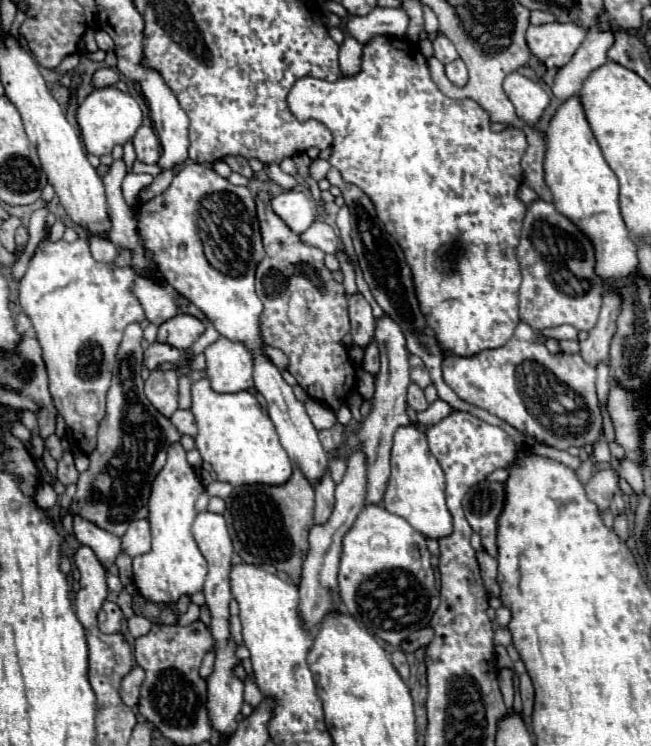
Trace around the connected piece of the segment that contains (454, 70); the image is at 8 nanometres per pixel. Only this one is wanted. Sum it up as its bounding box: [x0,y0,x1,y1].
[445,59,469,87]

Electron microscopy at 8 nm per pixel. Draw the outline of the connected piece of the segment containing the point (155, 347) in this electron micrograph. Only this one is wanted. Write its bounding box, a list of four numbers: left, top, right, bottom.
[143,343,181,371]

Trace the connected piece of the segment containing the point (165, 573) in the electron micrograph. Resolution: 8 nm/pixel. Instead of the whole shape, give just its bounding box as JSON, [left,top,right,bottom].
[133,443,207,603]

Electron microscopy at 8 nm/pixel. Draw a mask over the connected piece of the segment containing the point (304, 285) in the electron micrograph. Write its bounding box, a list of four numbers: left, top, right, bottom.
[255,191,355,411]

